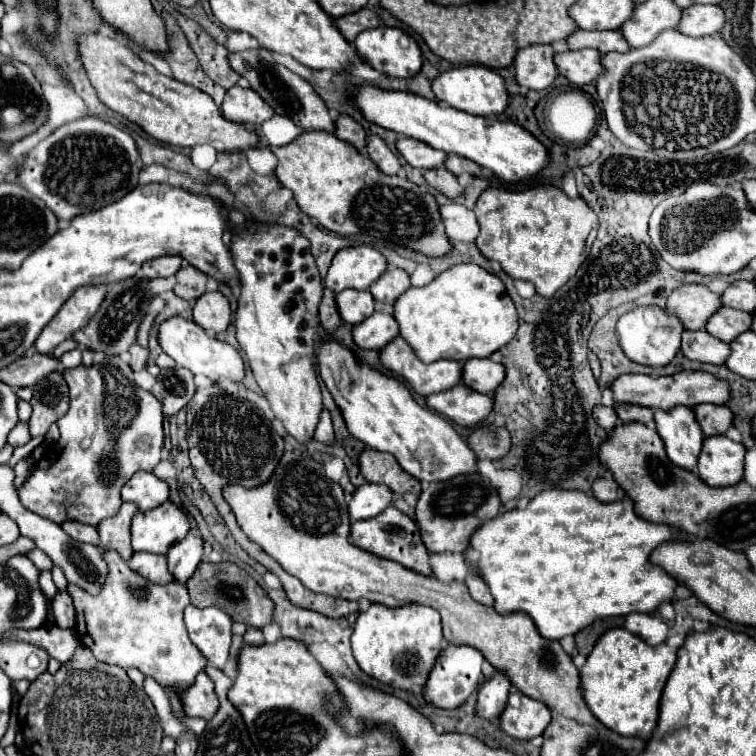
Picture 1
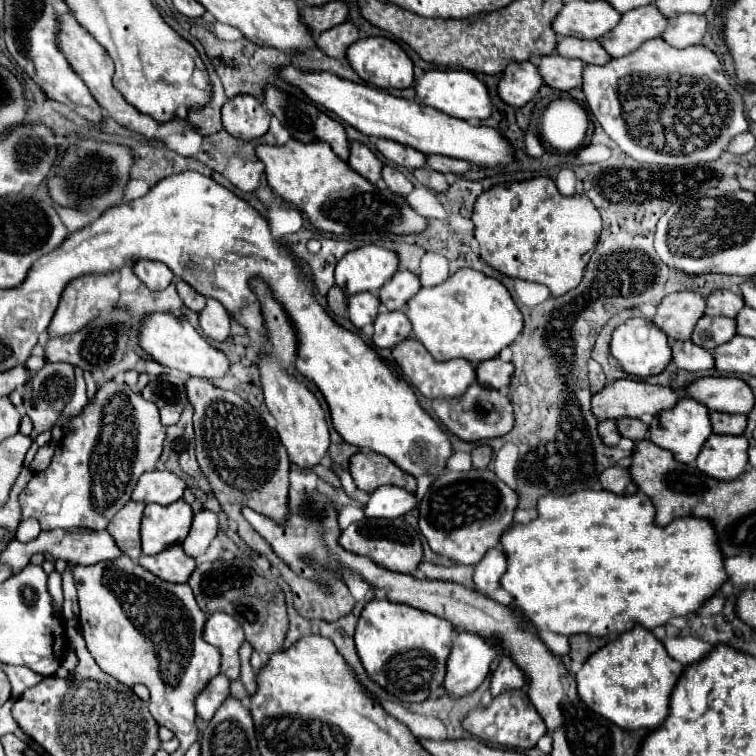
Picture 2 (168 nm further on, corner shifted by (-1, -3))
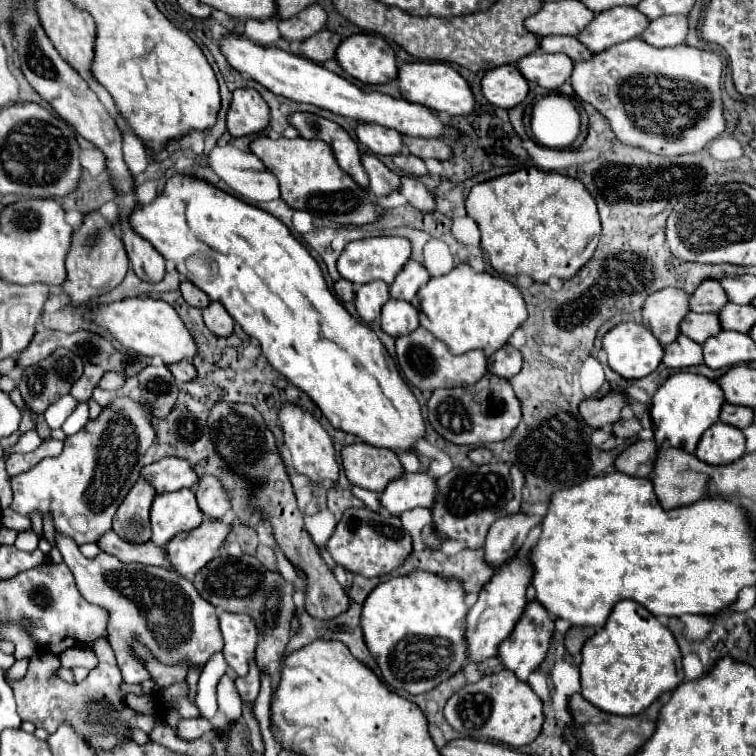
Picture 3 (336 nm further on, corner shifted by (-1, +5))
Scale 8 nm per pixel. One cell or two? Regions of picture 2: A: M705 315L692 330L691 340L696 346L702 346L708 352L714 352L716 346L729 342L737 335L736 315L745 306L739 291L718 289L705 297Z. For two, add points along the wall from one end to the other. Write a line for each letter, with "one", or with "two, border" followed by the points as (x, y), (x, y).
A: two, border (705, 315), (720, 316), (734, 318)

